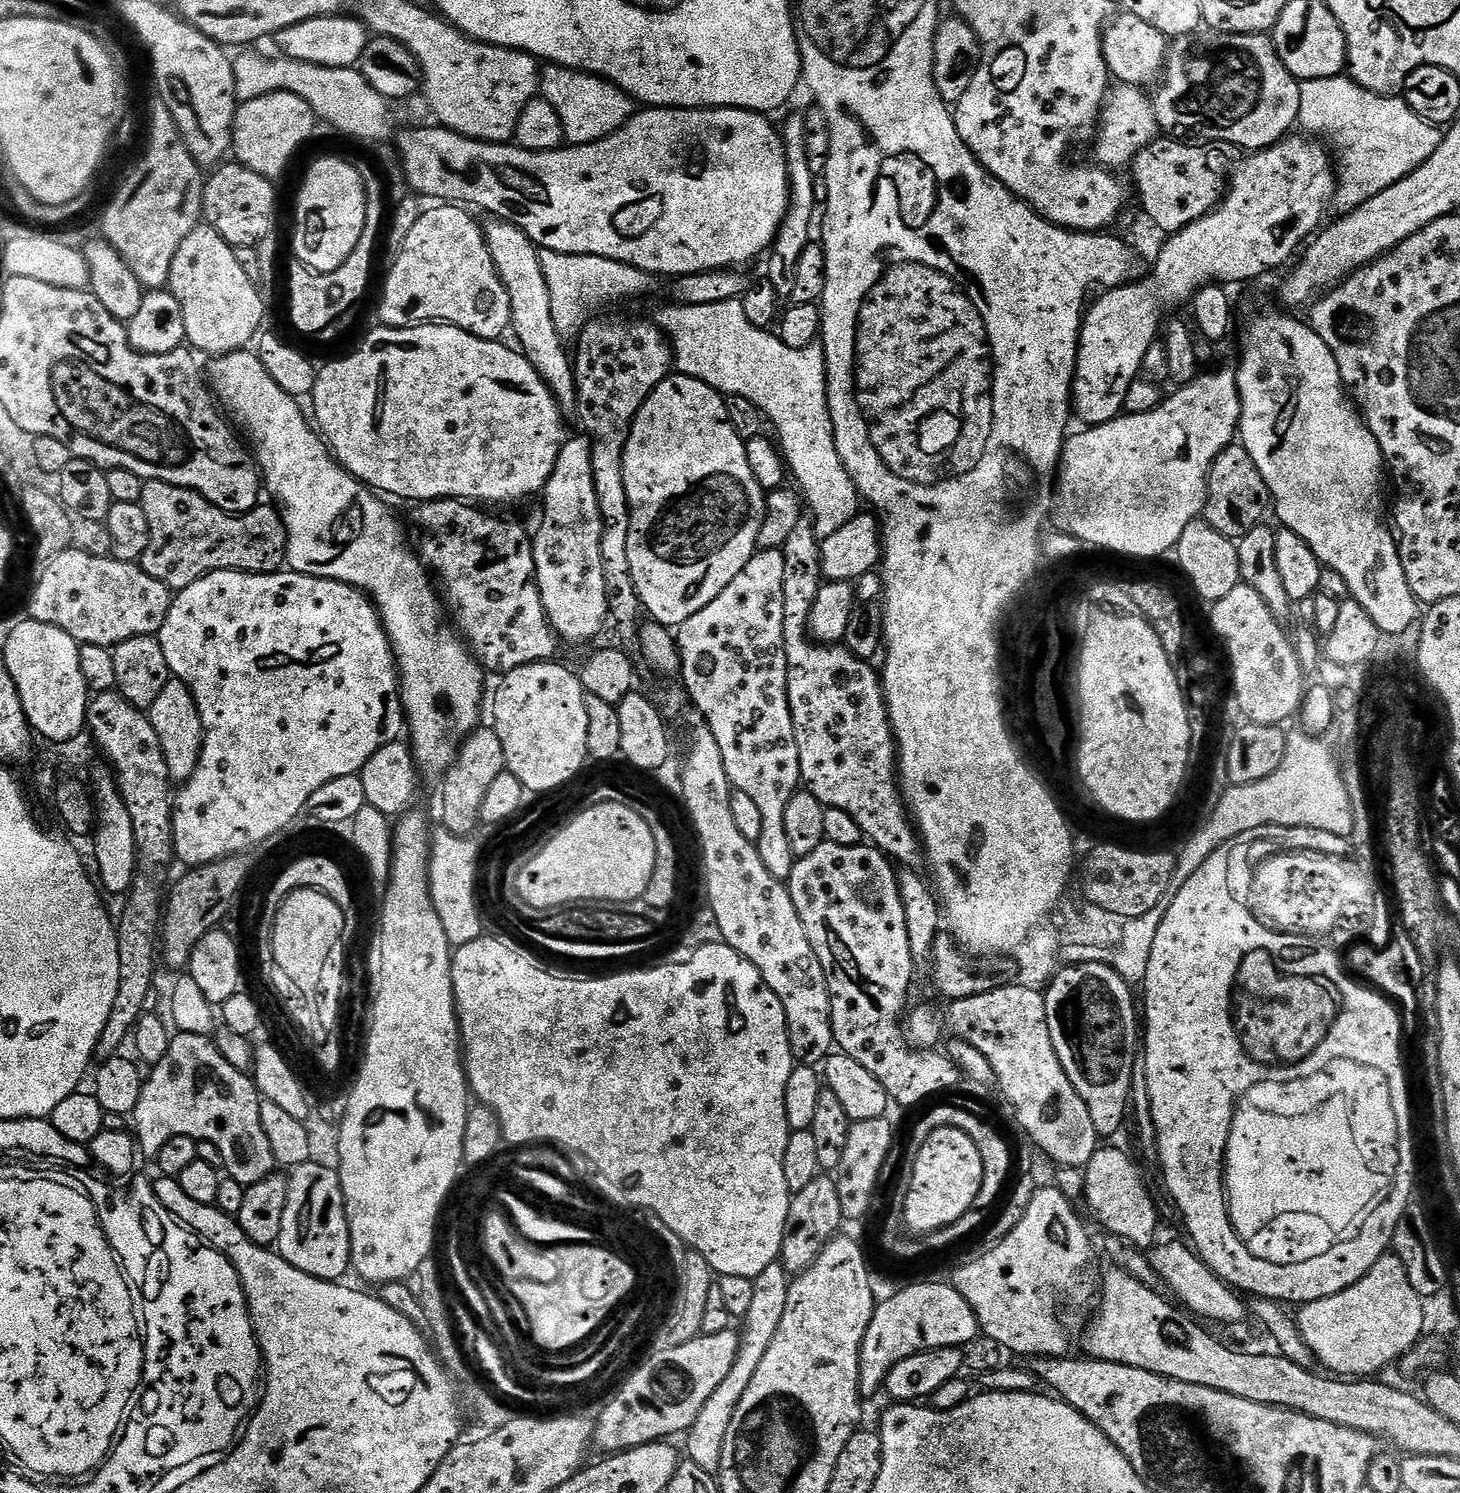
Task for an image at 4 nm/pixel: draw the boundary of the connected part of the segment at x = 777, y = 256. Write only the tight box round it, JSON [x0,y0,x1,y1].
[766,112,818,298]

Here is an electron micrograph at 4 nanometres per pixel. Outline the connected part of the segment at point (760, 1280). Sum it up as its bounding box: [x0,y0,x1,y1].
[686,1262,790,1474]

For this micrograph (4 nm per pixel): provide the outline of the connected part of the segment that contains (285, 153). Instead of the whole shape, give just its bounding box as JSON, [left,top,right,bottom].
[232,92,318,182]

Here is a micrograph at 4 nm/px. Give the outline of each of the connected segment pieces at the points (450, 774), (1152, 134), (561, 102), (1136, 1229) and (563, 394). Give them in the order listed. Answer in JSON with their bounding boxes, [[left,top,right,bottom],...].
[[440,727,505,836],[1094,83,1162,170],[540,64,634,144],[1083,1147,1157,1250],[483,219,576,414]]

